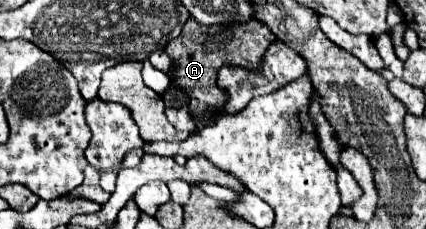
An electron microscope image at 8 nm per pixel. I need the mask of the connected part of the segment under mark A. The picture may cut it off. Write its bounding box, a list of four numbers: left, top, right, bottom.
[164,19,276,117]

